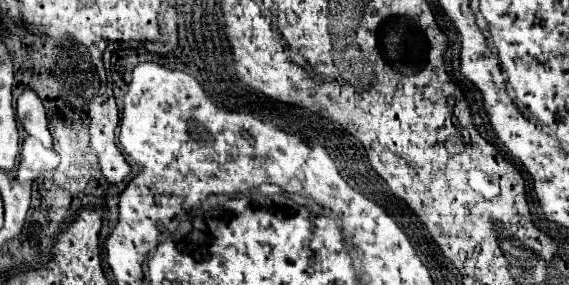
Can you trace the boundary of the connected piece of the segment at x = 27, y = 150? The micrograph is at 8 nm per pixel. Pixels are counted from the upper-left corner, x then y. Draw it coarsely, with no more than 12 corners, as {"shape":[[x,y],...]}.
{"shape":[[33,136],[21,144],[17,180],[57,168],[59,154]]}

